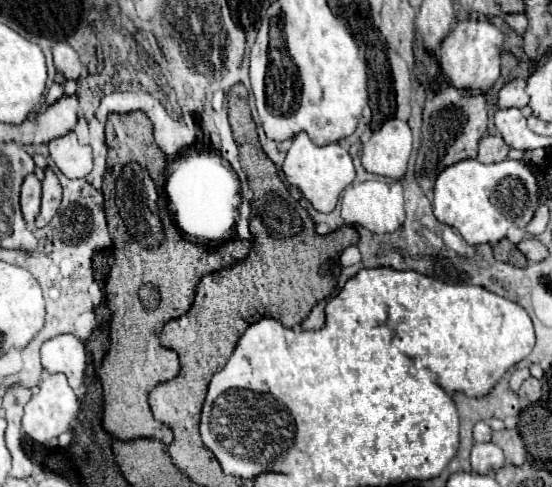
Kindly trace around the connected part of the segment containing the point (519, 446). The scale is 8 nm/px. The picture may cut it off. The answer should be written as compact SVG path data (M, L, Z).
M502 429L502 431L494 431L492 433L492 441L504 451L506 461L512 465L522 465L528 457L524 441L518 433L518 429Z

